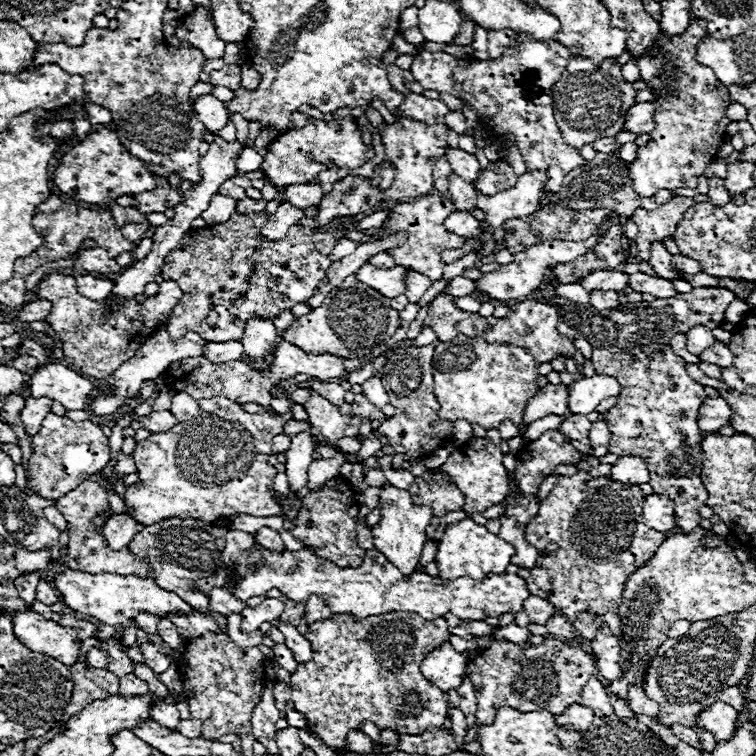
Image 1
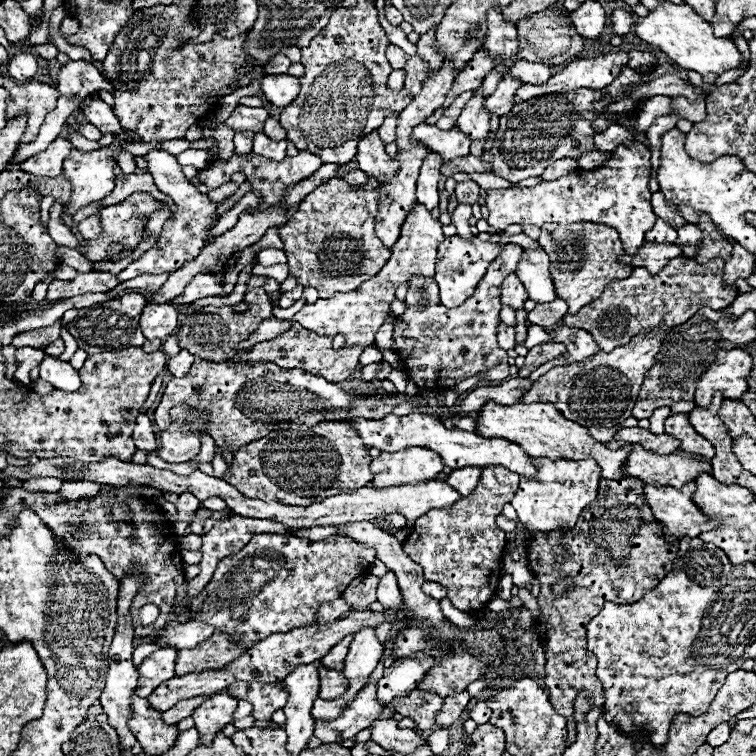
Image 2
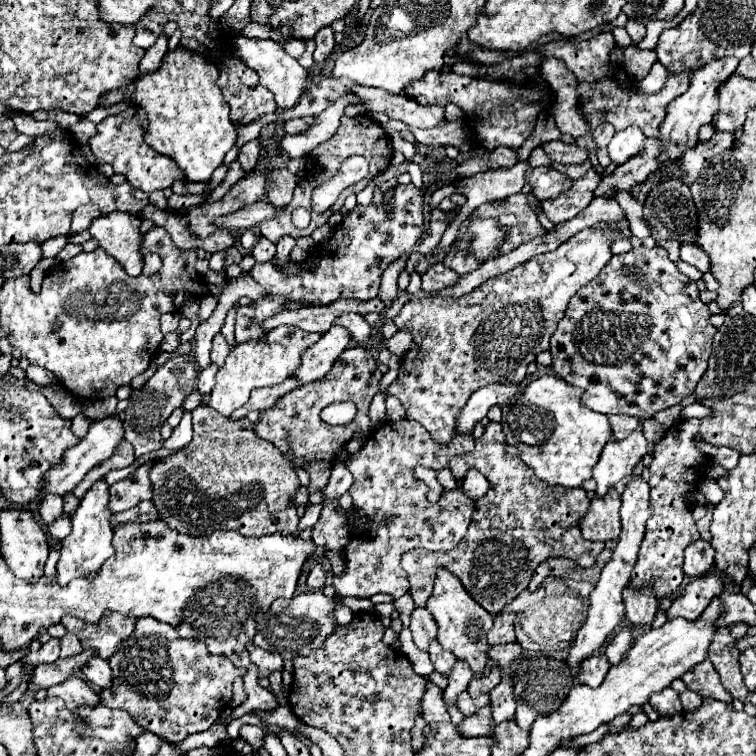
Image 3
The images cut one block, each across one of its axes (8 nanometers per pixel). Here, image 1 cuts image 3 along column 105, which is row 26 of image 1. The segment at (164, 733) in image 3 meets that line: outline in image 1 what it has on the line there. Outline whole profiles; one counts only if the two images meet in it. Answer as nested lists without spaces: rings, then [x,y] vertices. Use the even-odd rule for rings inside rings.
[[[692,20],[688,30],[680,36],[666,40],[664,34],[656,40],[658,52],[648,52],[646,58],[638,60],[640,78],[648,82],[648,88],[656,94],[656,128],[650,132],[652,140],[638,148],[638,156],[628,164],[632,186],[640,198],[650,198],[658,190],[668,188],[696,188],[698,176],[704,174],[706,166],[716,160],[716,152],[726,140],[726,108],[732,104],[728,88],[718,82],[708,66],[696,60],[696,44],[706,36],[706,22]]]

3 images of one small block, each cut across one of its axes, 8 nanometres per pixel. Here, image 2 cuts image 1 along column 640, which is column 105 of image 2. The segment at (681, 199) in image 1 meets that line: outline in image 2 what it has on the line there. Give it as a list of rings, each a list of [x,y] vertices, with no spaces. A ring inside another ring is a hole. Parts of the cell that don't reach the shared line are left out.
[[[134,192],[134,194],[130,194],[126,200],[104,208],[104,210],[100,212],[102,236],[100,236],[100,240],[88,244],[88,260],[90,260],[90,262],[100,262],[100,260],[110,258],[110,256],[108,256],[108,246],[114,244],[114,242],[118,242],[120,246],[124,246],[124,252],[136,250],[138,244],[146,240],[146,232],[144,232],[144,230],[146,230],[146,226],[148,226],[150,216],[152,216],[156,210],[160,210],[162,206],[164,206],[164,202],[152,198],[152,194],[148,194],[148,192]]]

